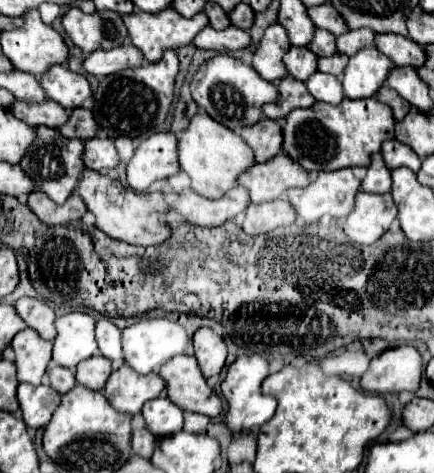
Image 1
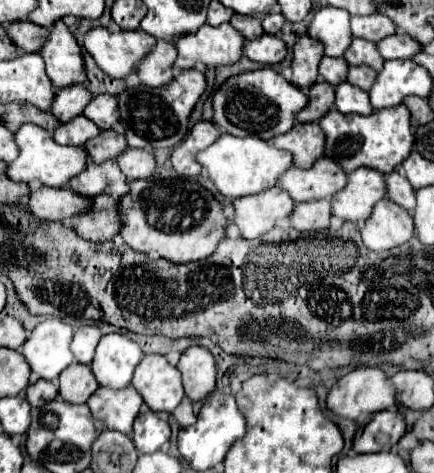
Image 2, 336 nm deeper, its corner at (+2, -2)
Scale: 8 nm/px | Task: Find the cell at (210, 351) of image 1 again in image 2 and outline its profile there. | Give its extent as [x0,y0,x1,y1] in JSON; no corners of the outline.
[176,346,216,402]

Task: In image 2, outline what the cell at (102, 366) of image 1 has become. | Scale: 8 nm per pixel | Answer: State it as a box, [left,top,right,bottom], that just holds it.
[58,362,98,404]

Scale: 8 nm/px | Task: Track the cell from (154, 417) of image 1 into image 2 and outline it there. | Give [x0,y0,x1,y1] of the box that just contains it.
[134,410,170,454]

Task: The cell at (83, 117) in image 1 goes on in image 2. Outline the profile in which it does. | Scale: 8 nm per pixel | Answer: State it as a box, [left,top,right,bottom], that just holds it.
[84,130,128,164]

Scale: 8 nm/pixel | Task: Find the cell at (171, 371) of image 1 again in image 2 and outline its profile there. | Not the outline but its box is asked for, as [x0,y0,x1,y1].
[132,354,184,412]

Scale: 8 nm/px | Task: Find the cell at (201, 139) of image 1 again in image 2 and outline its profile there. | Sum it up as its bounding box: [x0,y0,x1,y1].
[198,134,292,198]

